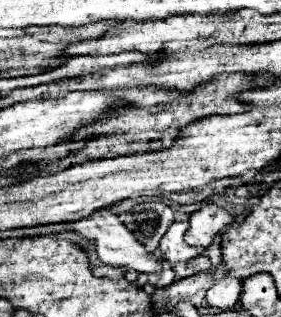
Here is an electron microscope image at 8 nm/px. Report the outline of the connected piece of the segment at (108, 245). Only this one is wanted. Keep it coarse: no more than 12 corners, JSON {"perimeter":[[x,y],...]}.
{"perimeter":[[107,209],[67,229],[107,265],[161,273],[163,261]]}

